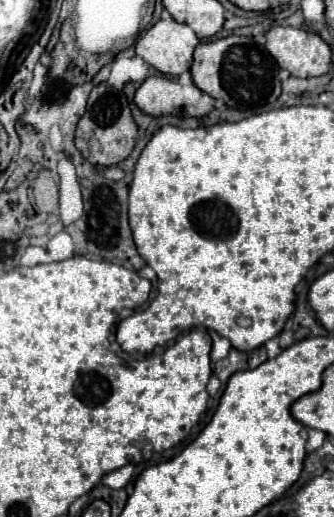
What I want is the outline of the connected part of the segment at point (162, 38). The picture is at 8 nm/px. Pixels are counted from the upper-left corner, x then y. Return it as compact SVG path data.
M160 19L156 25L152 25L148 31L144 31L136 41L136 55L140 55L146 63L150 63L154 69L166 73L166 75L182 75L192 65L192 55L196 45L200 43L198 35L190 25L176 23L174 19Z

